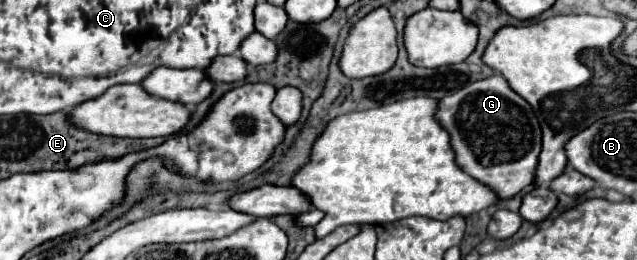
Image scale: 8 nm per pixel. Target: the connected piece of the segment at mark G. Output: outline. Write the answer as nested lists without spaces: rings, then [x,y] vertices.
[[[489,77],[465,85],[453,95],[447,95],[437,101],[437,121],[445,131],[449,131],[451,147],[459,167],[473,175],[479,183],[489,185],[495,191],[497,199],[511,199],[523,187],[533,183],[533,171],[537,167],[537,157],[541,153],[541,129],[531,105],[517,93],[513,93],[503,77]]]

